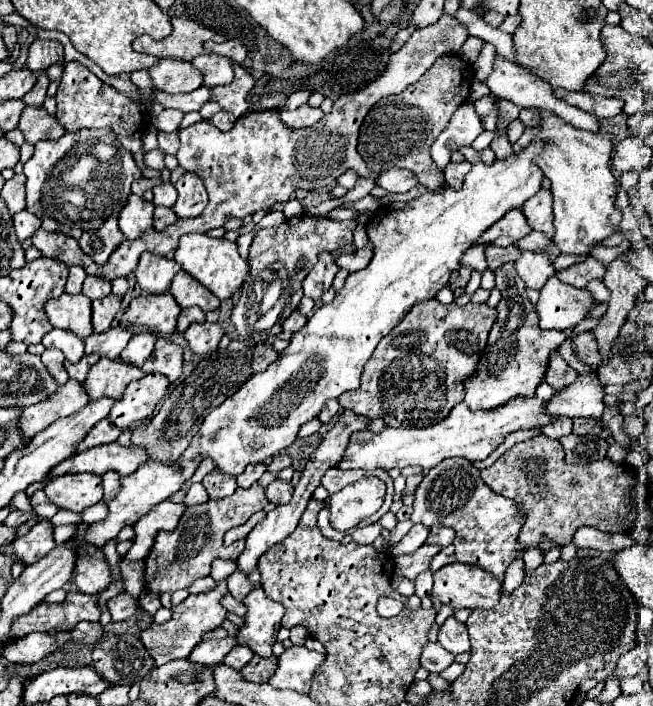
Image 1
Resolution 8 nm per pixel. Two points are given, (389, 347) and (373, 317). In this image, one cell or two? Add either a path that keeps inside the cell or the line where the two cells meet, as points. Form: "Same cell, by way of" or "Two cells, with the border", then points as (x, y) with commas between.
Two cells, with the border (355, 390), (360, 387), (364, 366), (372, 357), (378, 344), (404, 319), (409, 309), (416, 307), (416, 304), (426, 300)

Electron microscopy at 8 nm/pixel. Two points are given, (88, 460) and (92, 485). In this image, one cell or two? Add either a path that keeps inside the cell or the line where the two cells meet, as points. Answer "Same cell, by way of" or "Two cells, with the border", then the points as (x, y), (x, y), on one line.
Two cells, with the border (44, 489), (48, 480), (56, 476), (64, 476), (64, 474), (89, 472), (102, 477)

